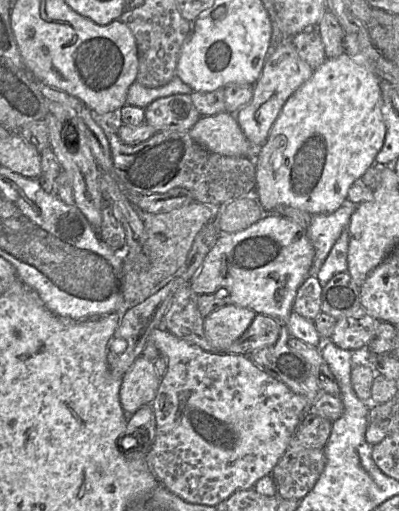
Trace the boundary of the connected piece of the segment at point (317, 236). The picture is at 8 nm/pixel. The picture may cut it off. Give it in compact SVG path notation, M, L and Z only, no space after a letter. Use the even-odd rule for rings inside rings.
M347 201L331 214L312 215L307 235L315 249L315 256L309 275L317 275L341 233L348 228L356 206Z

